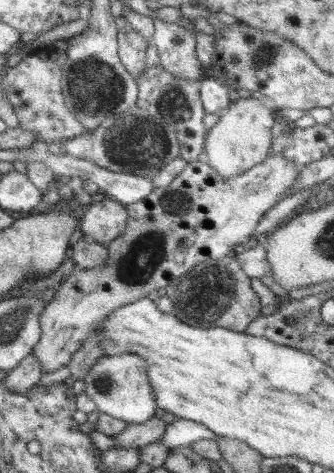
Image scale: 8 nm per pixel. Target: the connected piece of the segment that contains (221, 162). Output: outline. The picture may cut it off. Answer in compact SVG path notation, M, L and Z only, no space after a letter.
M243 94L240 100L231 101L230 106L219 114L218 122L205 135L205 162L225 179L241 175L260 164L269 156L275 119L270 105L260 97Z

